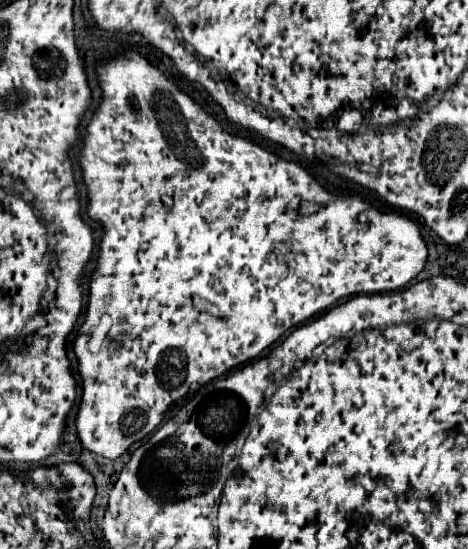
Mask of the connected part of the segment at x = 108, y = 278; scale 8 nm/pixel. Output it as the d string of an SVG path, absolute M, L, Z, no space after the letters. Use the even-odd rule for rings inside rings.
M127 52L125 56L107 60L97 70L105 102L101 102L99 110L87 124L87 138L79 158L83 168L83 180L89 188L89 216L103 222L105 236L99 244L97 268L91 274L89 282L87 318L77 330L73 348L79 360L79 376L83 378L83 396L77 412L77 434L87 450L111 460L119 458L133 442L153 432L161 424L161 416L173 406L173 402L185 400L191 392L197 392L209 380L219 378L229 370L255 360L257 356L261 356L263 350L267 350L273 342L285 336L291 328L331 308L341 298L355 294L395 292L405 288L423 270L427 260L427 246L413 220L399 214L383 214L366 204L360 196L345 198L329 194L299 164L281 160L275 154L257 146L255 142L227 134L213 116L209 116L199 104L183 94L145 58L139 58L137 62L137 56L139 54L135 52ZM163 194L169 194L175 200L171 210L165 208L165 204L161 202ZM105 314L111 318L111 326L105 332L103 340L91 346L93 334Z

